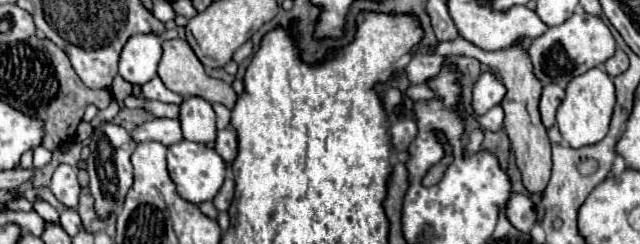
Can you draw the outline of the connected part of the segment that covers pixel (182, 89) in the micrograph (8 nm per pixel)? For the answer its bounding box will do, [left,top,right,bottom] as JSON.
[159,39,237,109]

